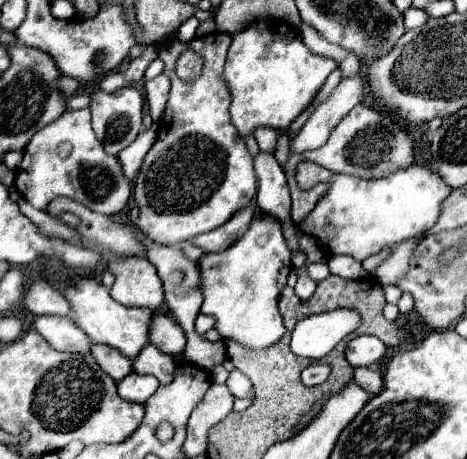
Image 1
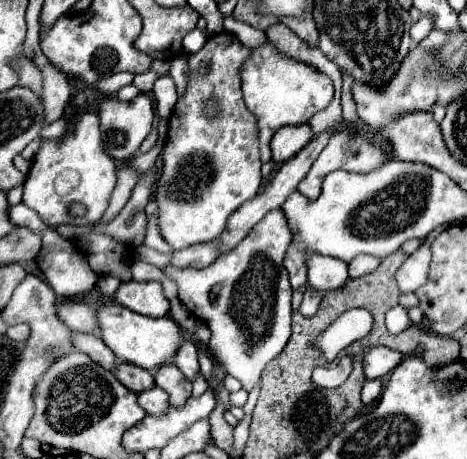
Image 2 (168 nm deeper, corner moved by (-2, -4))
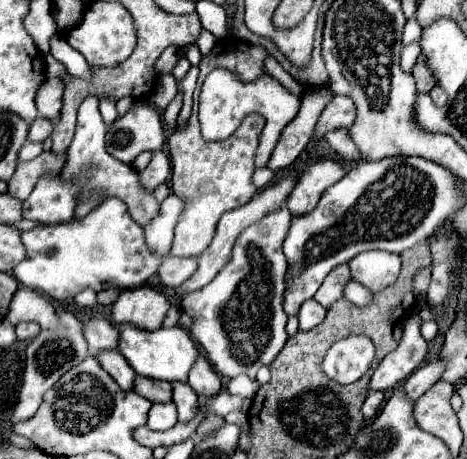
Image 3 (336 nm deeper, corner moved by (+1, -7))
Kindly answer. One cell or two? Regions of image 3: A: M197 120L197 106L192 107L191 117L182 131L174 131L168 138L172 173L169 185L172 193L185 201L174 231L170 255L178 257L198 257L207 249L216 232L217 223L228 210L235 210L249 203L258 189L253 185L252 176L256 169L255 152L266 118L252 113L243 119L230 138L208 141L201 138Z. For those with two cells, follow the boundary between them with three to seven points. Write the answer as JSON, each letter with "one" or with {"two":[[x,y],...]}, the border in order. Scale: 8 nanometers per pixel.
{"A":"one"}

